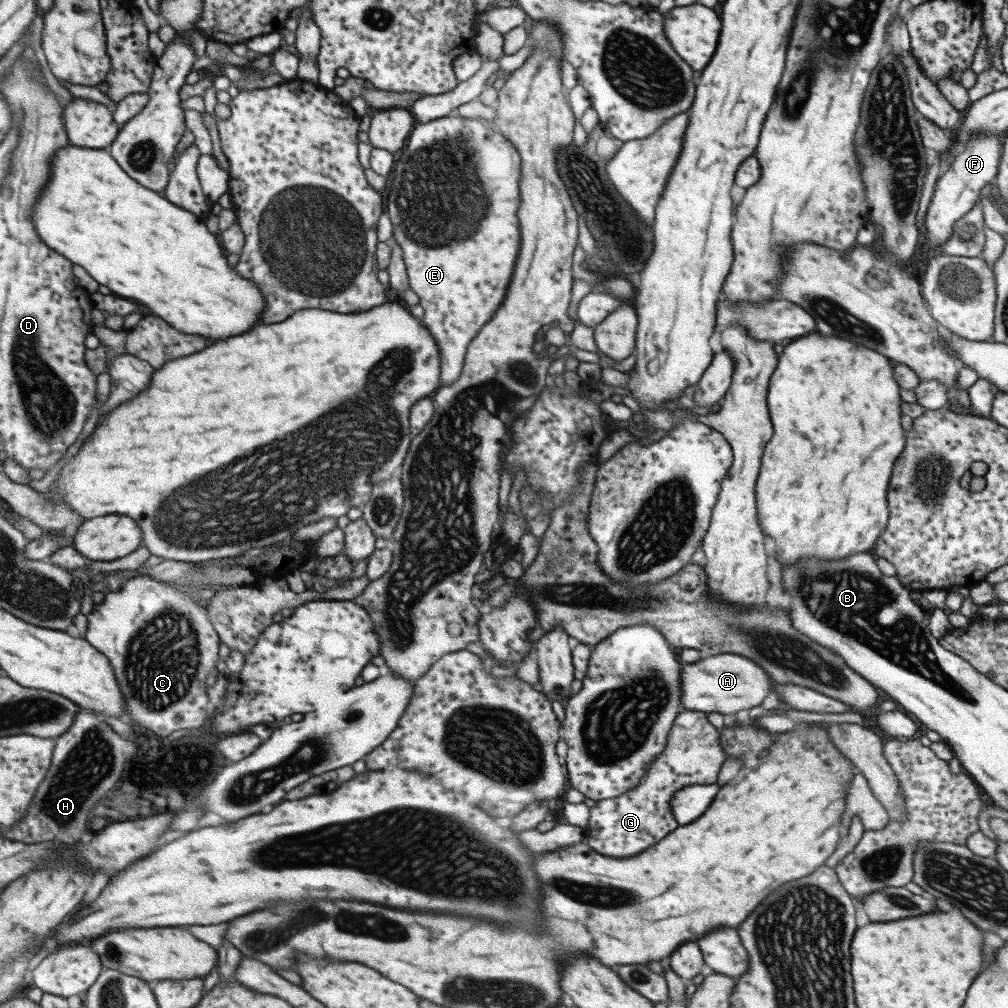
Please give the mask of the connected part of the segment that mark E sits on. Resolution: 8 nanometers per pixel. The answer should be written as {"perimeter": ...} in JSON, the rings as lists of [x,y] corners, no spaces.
{"perimeter":[[[455,114],[443,119],[435,119],[423,124],[415,124],[407,138],[407,146],[401,152],[401,158],[395,162],[393,176],[391,176],[391,186],[387,194],[387,206],[385,213],[392,224],[393,240],[403,250],[403,262],[407,274],[408,288],[411,289],[419,298],[418,304],[423,308],[423,326],[431,333],[437,345],[440,355],[440,386],[451,384],[459,378],[462,369],[462,360],[469,341],[477,334],[477,331],[493,316],[499,308],[508,287],[514,262],[520,247],[520,230],[515,211],[519,207],[520,198],[518,184],[520,179],[520,156],[517,150],[501,136],[501,133],[493,131],[492,126],[480,119],[467,119]]]}

